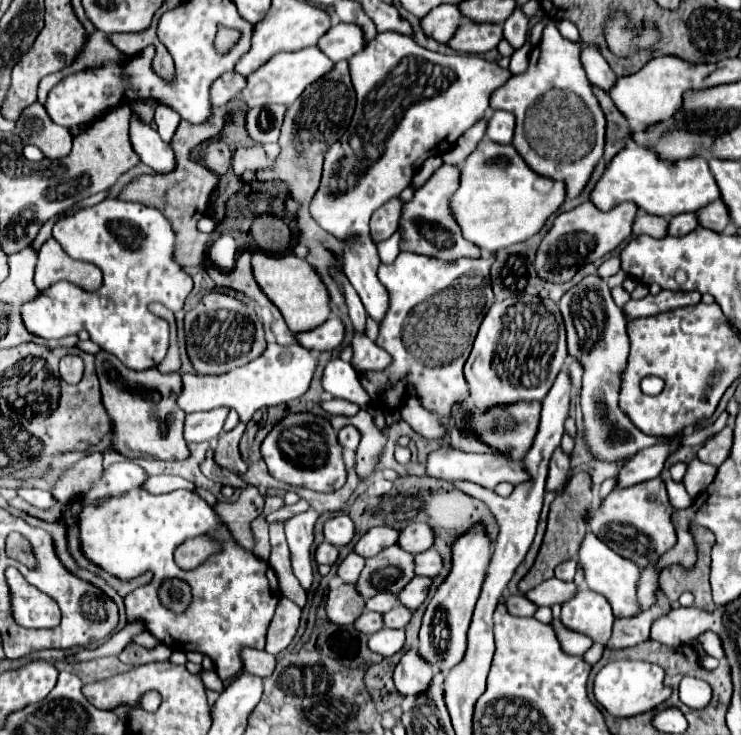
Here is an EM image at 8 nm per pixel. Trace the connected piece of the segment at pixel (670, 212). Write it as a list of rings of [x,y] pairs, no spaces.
[[[630,145],[622,153],[618,153],[618,157],[614,157],[590,195],[590,201],[602,211],[612,209],[622,201],[634,201],[642,211],[660,217],[694,213],[716,199],[720,199],[720,189],[712,171],[708,169],[704,155],[698,153],[688,159],[666,161],[651,146],[638,145]]]

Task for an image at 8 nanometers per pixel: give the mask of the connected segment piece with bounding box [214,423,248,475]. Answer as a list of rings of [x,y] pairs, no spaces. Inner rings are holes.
[[[240,423],[236,429],[232,429],[230,433],[224,433],[218,441],[218,447],[214,449],[214,461],[224,467],[224,469],[230,469],[238,475],[242,475],[248,465],[242,461],[240,457],[240,451],[238,451],[238,443],[240,443],[240,437],[244,433],[244,425]]]

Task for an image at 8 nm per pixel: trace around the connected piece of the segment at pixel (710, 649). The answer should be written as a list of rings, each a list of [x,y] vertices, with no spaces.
[[[708,631],[708,633],[702,633],[694,639],[694,643],[700,643],[704,647],[704,651],[716,659],[724,659],[724,653],[722,653],[722,643],[718,641],[718,635]]]

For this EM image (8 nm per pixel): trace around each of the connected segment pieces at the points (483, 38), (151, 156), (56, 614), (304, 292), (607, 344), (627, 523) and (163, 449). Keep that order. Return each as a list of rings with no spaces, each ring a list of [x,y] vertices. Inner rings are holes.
[[[464,21],[448,45],[454,51],[472,55],[472,53],[486,53],[490,49],[496,49],[502,39],[504,39],[502,25]]]
[[[134,115],[130,127],[130,141],[142,163],[150,165],[156,173],[170,173],[176,167],[176,155],[170,143],[164,143],[150,125],[142,125],[142,121],[138,121],[138,117]]]
[[[14,567],[6,569],[6,579],[12,589],[12,613],[16,623],[36,629],[60,625],[62,613],[52,597],[32,587]]]
[[[256,251],[252,255],[252,269],[262,291],[274,301],[274,305],[282,311],[288,327],[294,333],[304,333],[320,327],[330,317],[330,295],[320,275],[312,269],[312,265],[296,255],[266,255],[264,251]]]
[[[586,275],[578,285],[564,293],[560,299],[560,311],[568,331],[568,353],[584,365],[582,379],[582,413],[586,427],[586,445],[596,459],[618,461],[630,459],[644,447],[662,443],[664,437],[644,435],[632,425],[632,421],[618,409],[618,381],[626,367],[628,357],[628,335],[626,335],[626,313],[614,303],[606,279]]]
[[[656,477],[630,489],[614,489],[602,501],[596,515],[588,513],[588,525],[612,551],[634,561],[640,569],[646,569],[676,545],[676,527],[672,523],[674,511],[676,509],[670,505],[664,479]]]
[[[102,351],[96,355],[98,377],[102,385],[102,401],[106,413],[114,421],[114,443],[112,447],[124,457],[142,459],[188,459],[190,449],[184,441],[184,419],[186,413],[178,409],[176,395],[182,391],[180,373],[160,373],[156,367],[146,371],[132,371],[118,361],[118,357]],[[166,419],[166,433],[164,433]]]

